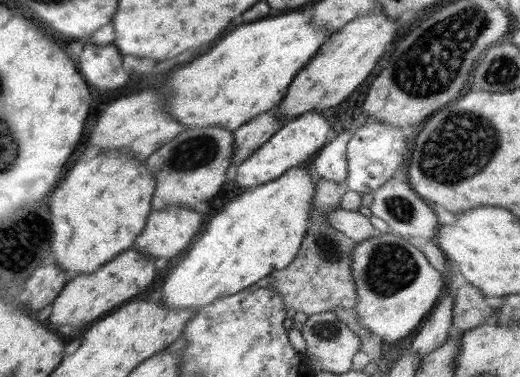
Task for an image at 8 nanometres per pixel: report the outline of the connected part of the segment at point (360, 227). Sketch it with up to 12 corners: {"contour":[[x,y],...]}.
{"contour":[[341,207],[327,213],[329,226],[357,242],[379,233],[370,219]]}

